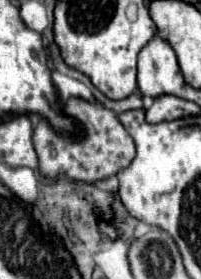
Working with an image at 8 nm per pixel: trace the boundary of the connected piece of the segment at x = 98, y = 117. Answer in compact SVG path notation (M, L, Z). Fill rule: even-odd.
M69 98L63 106L63 112L75 118L83 126L83 132L81 136L63 136L63 134L57 134L47 120L41 120L37 130L33 132L33 146L39 160L39 166L37 166L39 174L47 178L67 176L69 180L75 180L75 182L93 184L109 176L115 176L119 170L131 164L135 156L133 138L127 134L127 130L111 110L107 110L99 102Z

